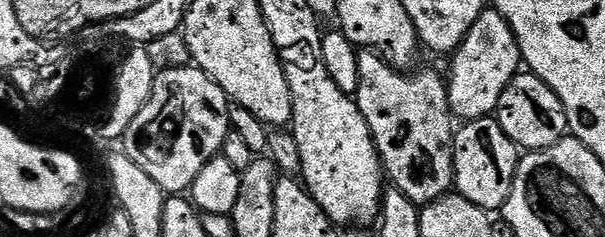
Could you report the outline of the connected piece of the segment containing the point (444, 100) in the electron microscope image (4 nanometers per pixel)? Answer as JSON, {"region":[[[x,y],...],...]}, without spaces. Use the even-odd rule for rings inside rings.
{"region":[[[369,50],[359,51],[358,62],[358,109],[368,122],[389,183],[419,206],[441,199],[454,188],[452,141],[456,128],[450,125],[452,113],[447,81],[434,72],[393,68],[377,52]]]}

